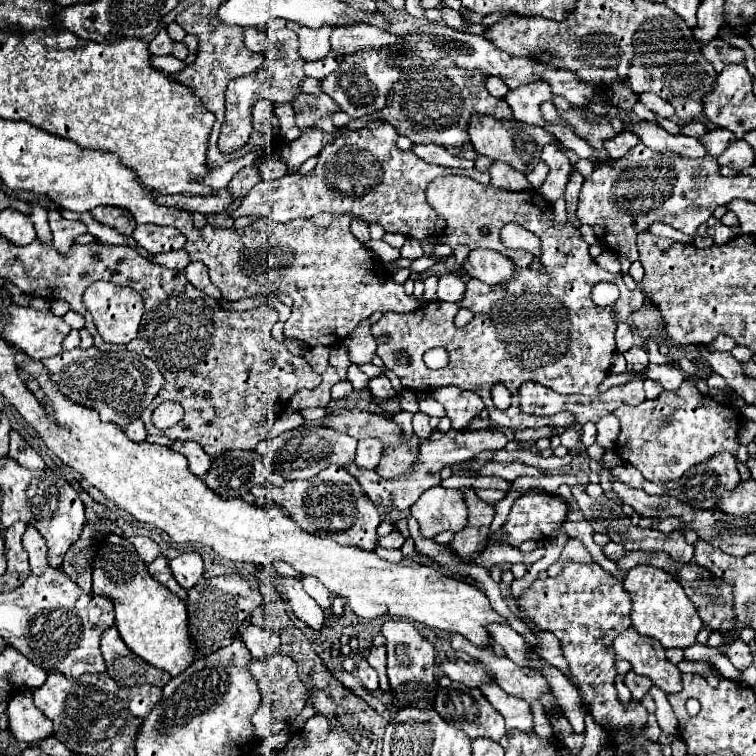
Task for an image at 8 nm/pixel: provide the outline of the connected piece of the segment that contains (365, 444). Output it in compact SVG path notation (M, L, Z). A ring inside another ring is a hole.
M376 437L358 441L358 449L356 449L356 465L358 467L376 469L380 459L382 459L382 441L378 441Z

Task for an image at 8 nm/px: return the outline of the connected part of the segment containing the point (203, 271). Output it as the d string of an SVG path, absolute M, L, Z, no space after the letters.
M192 261L186 269L184 269L184 275L192 281L192 285L200 291L204 291L206 295L214 297L214 299L220 299L220 291L212 285L210 277L208 277L208 269L206 265L202 265L200 261Z

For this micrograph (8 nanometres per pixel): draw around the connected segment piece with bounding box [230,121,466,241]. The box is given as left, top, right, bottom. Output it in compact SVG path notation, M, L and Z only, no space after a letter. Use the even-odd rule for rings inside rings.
M372 121L364 129L358 131L342 131L332 143L328 143L320 155L318 155L318 165L308 173L308 175L284 175L282 179L276 181L260 181L254 185L246 197L242 197L242 203L230 213L232 217L242 217L242 215L262 215L280 223L300 219L300 217L312 217L320 211L330 211L330 213L356 213L362 215L366 221L380 223L386 231L396 231L412 239L432 239L440 237L444 231L444 219L428 205L426 201L426 185L442 175L442 173L464 173L466 169L446 169L440 165L432 165L422 161L414 151L402 151L396 147L398 141L398 131L390 123L382 121Z

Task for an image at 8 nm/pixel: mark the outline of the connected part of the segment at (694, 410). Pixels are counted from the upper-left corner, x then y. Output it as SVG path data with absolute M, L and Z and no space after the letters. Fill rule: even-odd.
M684 379L678 391L662 391L660 397L648 399L636 407L622 405L614 411L614 415L622 423L622 431L618 435L614 449L618 451L618 455L624 461L634 465L652 483L678 481L690 467L708 461L714 453L728 451L728 453L736 455L736 451L740 447L738 431L742 427L742 415L732 405L720 403L712 397L704 397L692 379Z

